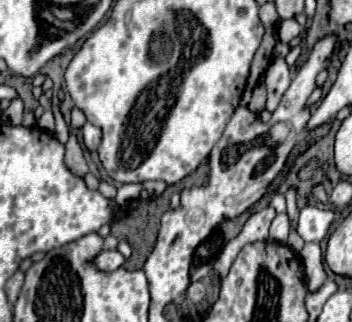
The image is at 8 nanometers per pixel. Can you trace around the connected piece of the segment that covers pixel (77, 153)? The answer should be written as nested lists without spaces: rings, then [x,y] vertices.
[[[74,134],[70,136],[70,140],[68,140],[68,144],[66,144],[66,166],[68,166],[68,170],[70,170],[72,174],[76,174],[76,176],[80,176],[80,178],[84,178],[86,172],[88,172],[86,160],[84,160],[84,156],[82,156],[82,148],[80,148],[80,144],[78,144],[78,140],[76,140]]]

